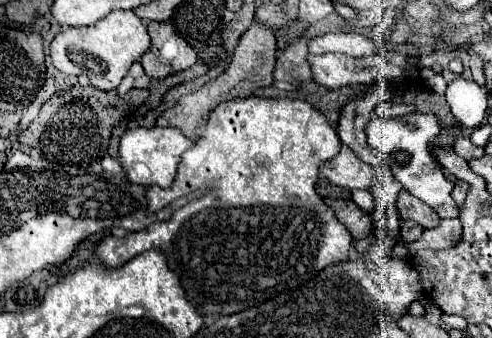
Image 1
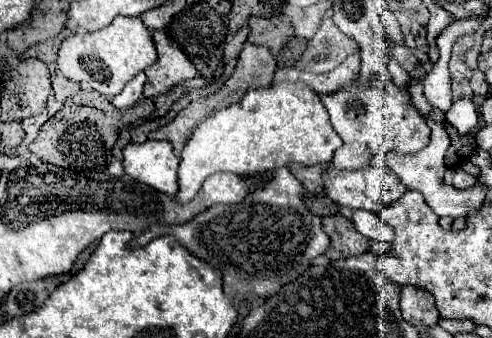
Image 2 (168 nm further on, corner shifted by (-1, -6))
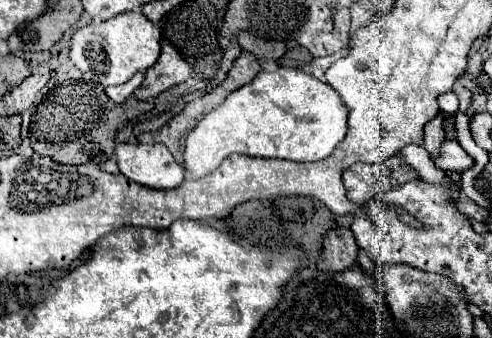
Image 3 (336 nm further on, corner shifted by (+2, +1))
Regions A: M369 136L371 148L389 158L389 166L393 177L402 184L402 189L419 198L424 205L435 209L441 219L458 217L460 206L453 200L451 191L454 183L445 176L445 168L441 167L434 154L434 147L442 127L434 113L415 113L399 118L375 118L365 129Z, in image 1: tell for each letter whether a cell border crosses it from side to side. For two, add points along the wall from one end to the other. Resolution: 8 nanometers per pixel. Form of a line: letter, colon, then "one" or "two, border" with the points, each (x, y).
A: one

